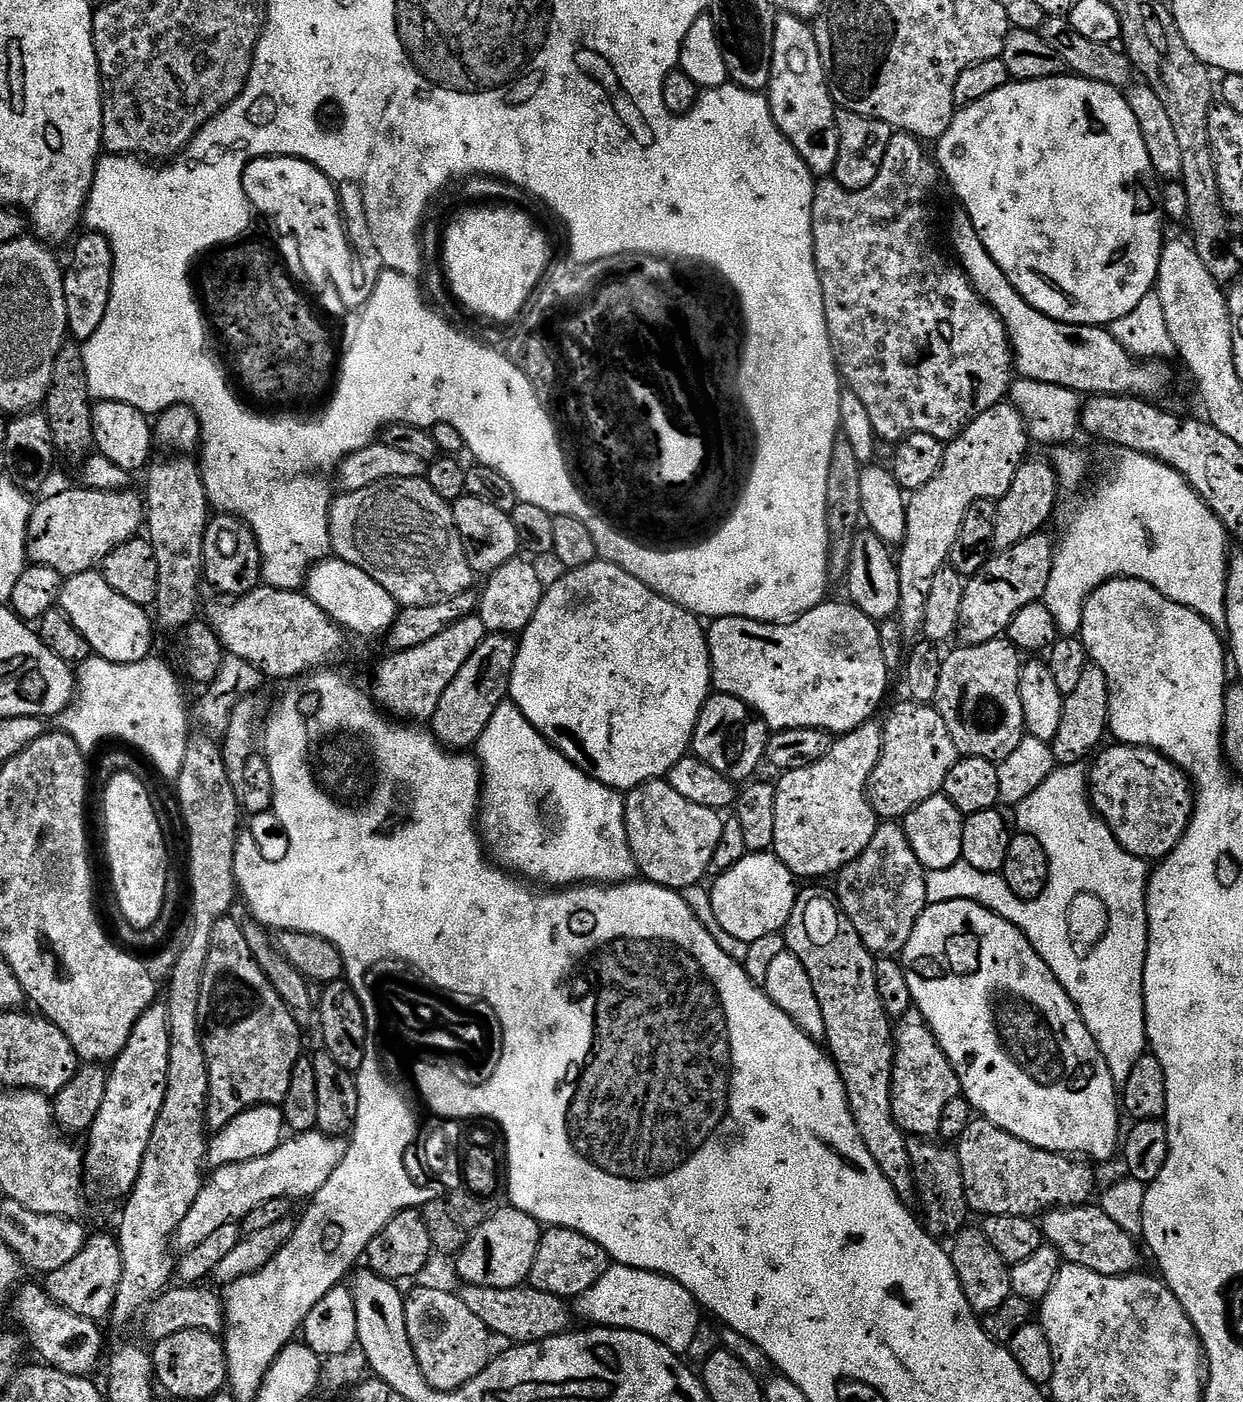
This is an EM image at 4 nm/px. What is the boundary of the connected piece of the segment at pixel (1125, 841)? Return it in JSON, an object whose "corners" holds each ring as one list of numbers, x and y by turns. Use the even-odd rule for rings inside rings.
{"corners":[[1119,742,1113,745,1113,748,1105,747,1097,755,1096,765,1090,768,1092,806,1125,850,1139,860,1159,862,1174,851,1180,839,1188,832,1188,823,1191,822,1194,811,1194,785,1183,768,1165,758,1161,752,1155,752,1153,748,1137,748,1135,744]]}

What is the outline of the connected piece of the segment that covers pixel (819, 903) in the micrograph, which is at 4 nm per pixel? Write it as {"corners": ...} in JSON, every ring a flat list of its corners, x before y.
{"corners":[[808,888,805,892,803,889,796,897,796,905,782,933,787,951,795,954,798,962,806,966,810,982,814,982,814,994,818,994,818,1006,822,1006,822,1018,826,1022,826,1048,840,1071,848,1095,848,1105,858,1126,858,1134,862,1134,862,1142,866,1142,870,1158,878,1162,882,1174,888,1179,890,1186,894,1186,898,1198,902,1198,904,1204,912,1206,918,1200,916,1176,912,1173,910,1162,909,1137,892,1113,892,1063,896,1057,894,1024,888,1019,882,1006,882,998,878,998,877,957,864,945,862,938,858,938,858,930,854,930,848,915,840,911,833,893,829,889,828,892,824,888]]}

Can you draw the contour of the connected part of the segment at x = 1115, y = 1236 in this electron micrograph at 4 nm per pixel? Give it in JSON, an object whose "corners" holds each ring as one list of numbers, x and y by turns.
{"corners":[[1099,1206,1054,1208,1042,1216,1042,1231,1045,1241,1060,1253,1067,1263,1094,1270,1103,1276,1127,1276,1135,1273,1140,1264,1137,1241,1118,1222,1106,1218]]}

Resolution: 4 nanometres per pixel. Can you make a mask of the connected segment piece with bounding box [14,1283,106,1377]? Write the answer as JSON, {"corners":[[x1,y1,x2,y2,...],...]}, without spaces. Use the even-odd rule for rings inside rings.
{"corners":[[25,1283,15,1293,16,1320,24,1327,26,1335,32,1339,36,1352,41,1356,43,1363,49,1368,56,1368,71,1376,87,1377,88,1372,96,1368,96,1363,101,1363,102,1353,106,1348,104,1336,100,1333,101,1325,95,1320,74,1314,62,1305,48,1297,47,1291,36,1284]]}

